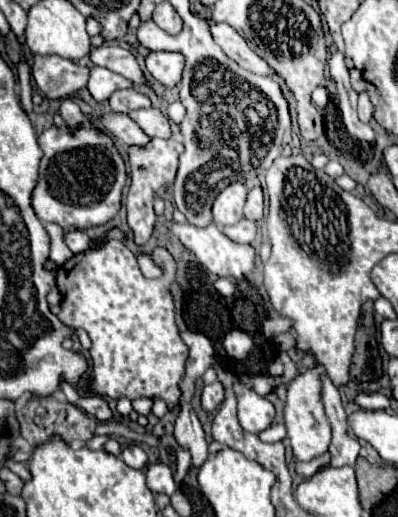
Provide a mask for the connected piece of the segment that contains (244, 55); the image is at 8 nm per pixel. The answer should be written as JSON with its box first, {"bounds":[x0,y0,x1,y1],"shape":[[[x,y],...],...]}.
{"bounds":[209,20,275,76],"shape":[[[209,20],[209,28],[211,28],[211,34],[213,34],[213,40],[221,46],[221,50],[231,58],[235,60],[241,68],[253,72],[253,74],[261,74],[261,76],[275,76],[275,70],[263,60],[259,58],[249,46],[247,42],[231,28],[231,26],[225,26],[225,24],[213,24]]]}

